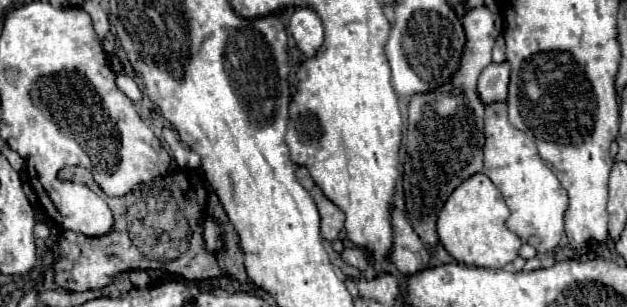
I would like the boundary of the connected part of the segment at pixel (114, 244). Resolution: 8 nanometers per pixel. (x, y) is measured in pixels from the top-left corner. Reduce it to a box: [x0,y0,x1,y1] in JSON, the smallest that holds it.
[54,197,146,291]

